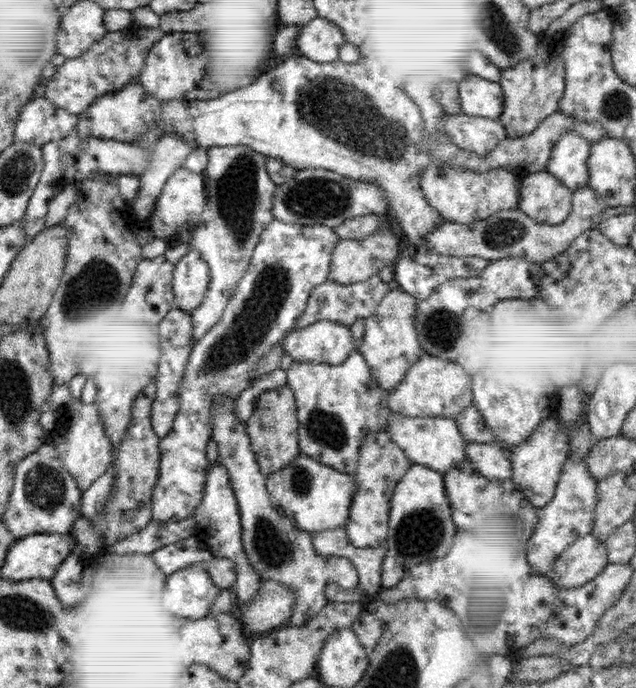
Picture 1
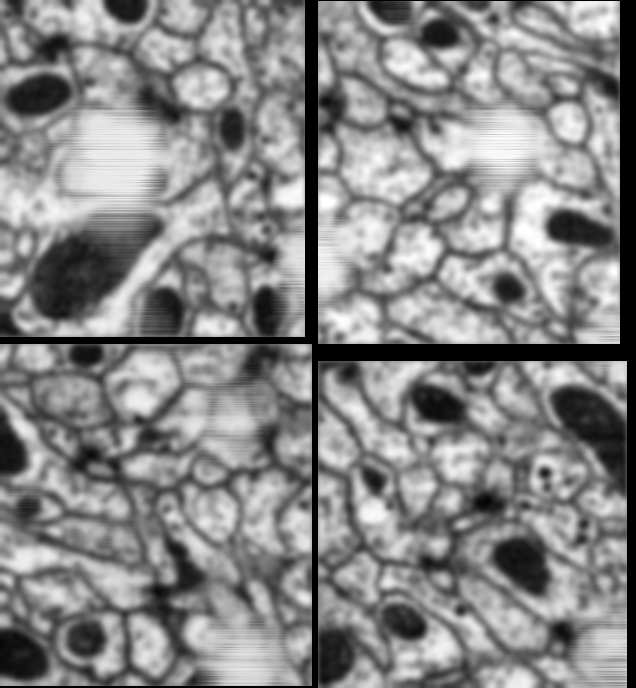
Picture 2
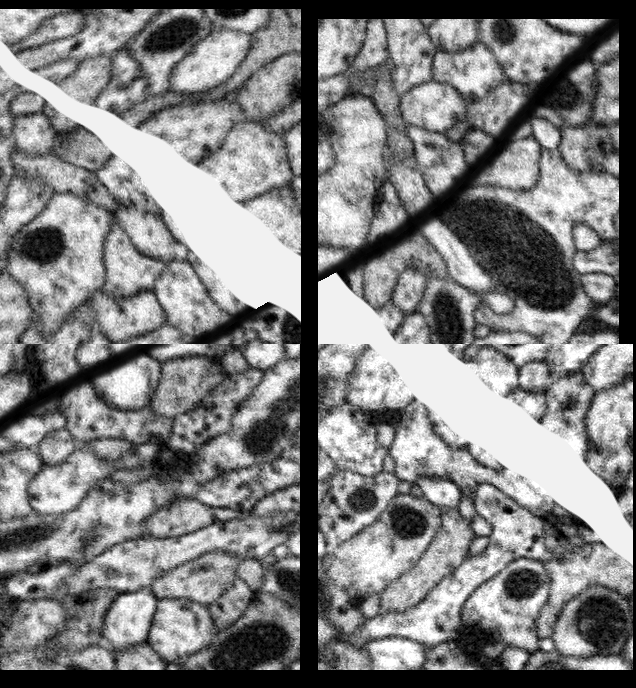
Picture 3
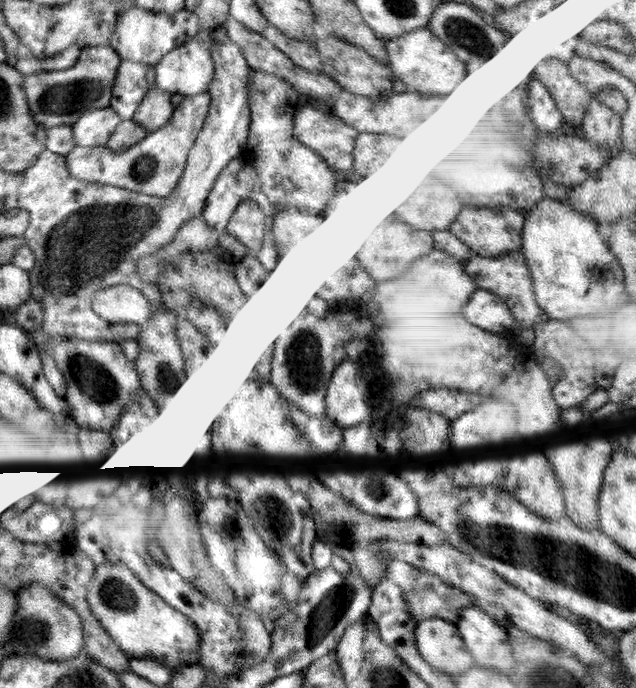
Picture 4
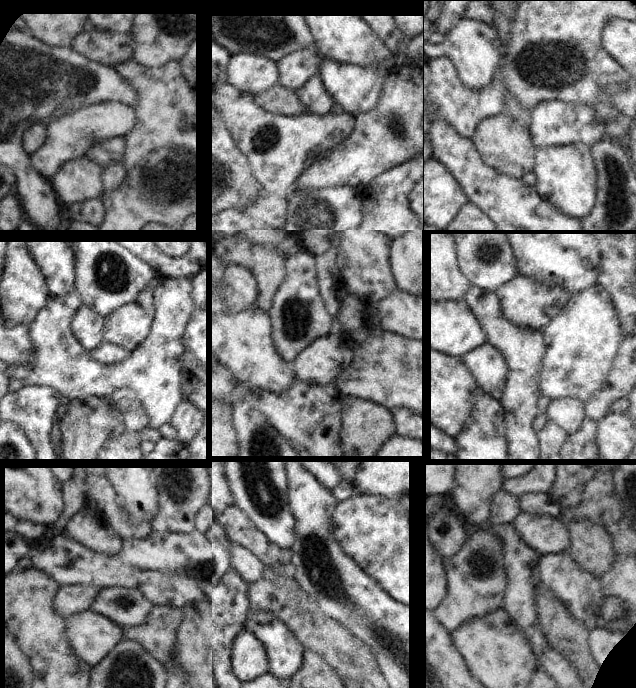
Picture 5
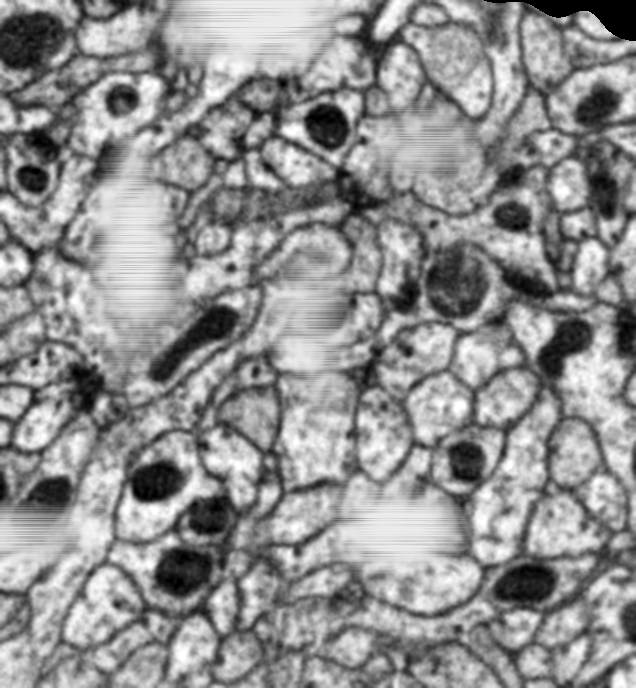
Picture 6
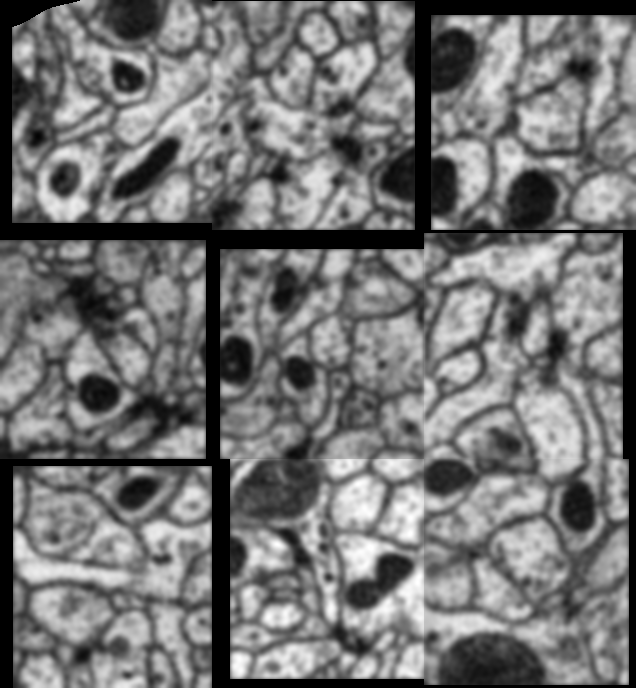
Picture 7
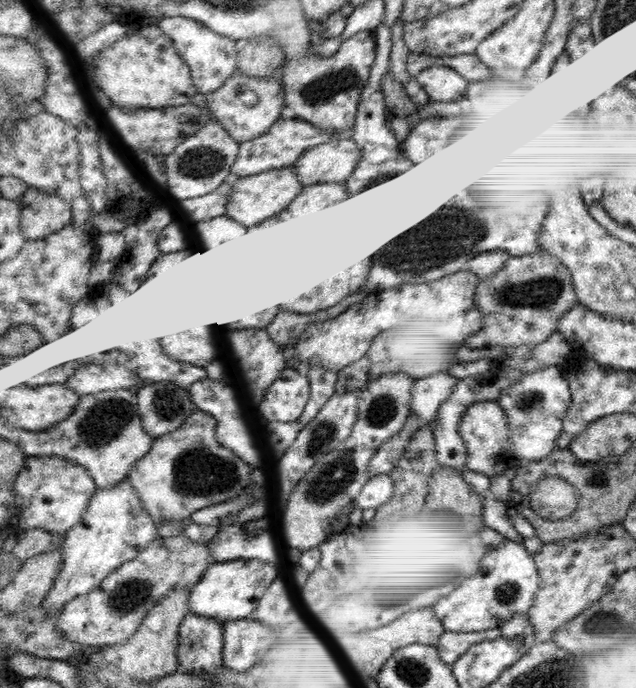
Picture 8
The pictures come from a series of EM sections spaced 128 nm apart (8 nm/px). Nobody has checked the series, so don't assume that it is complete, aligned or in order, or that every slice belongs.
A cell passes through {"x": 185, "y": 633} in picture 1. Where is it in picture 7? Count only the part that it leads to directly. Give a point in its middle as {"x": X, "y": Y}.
{"x": 533, "y": 190}

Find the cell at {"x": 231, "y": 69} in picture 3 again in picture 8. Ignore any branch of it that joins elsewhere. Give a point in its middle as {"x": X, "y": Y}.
{"x": 143, "y": 72}

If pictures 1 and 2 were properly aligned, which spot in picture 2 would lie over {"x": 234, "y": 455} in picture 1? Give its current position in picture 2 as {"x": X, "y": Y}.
{"x": 87, "y": 445}

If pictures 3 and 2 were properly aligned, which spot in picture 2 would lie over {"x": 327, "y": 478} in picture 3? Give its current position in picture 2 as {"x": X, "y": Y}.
{"x": 594, "y": 507}

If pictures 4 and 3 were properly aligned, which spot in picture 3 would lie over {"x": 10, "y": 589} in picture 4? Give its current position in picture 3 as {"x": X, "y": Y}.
{"x": 619, "y": 581}

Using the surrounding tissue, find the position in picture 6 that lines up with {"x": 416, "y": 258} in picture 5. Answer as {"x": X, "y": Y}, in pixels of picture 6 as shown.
{"x": 431, "y": 409}

